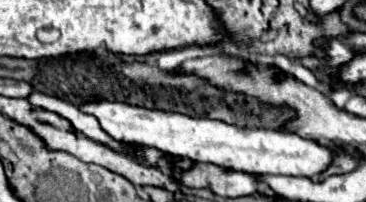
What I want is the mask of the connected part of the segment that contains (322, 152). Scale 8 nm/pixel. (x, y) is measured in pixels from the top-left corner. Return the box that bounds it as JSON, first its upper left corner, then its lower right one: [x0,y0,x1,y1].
[84,103,340,179]

